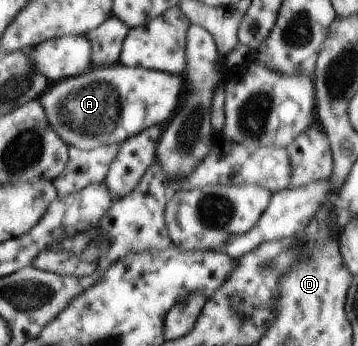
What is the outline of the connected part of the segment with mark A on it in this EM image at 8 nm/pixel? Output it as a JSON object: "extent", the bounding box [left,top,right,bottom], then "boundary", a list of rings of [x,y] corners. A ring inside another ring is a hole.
{"extent":[39,62,185,150],"boundary":[[[122,62],[112,66],[90,68],[88,74],[67,78],[50,85],[50,92],[39,101],[45,106],[51,126],[71,147],[94,150],[113,146],[168,122],[185,85],[183,75],[129,67]]]}

